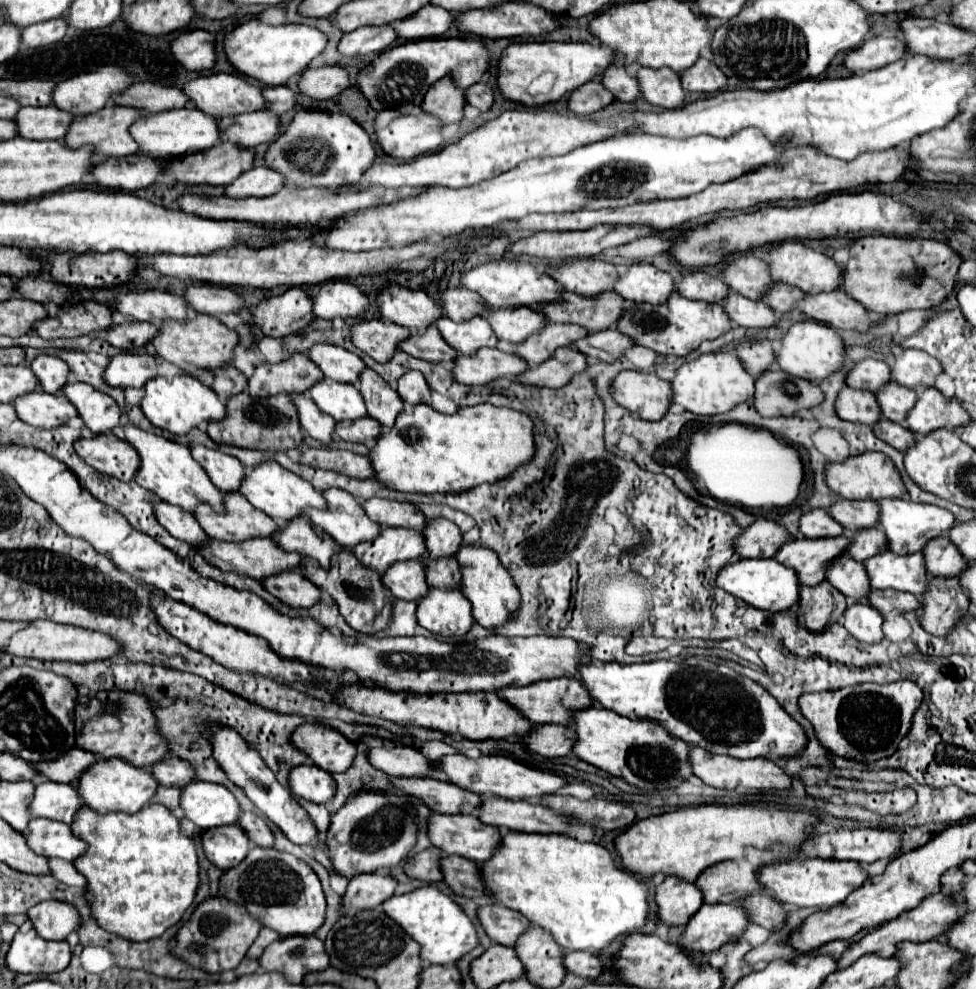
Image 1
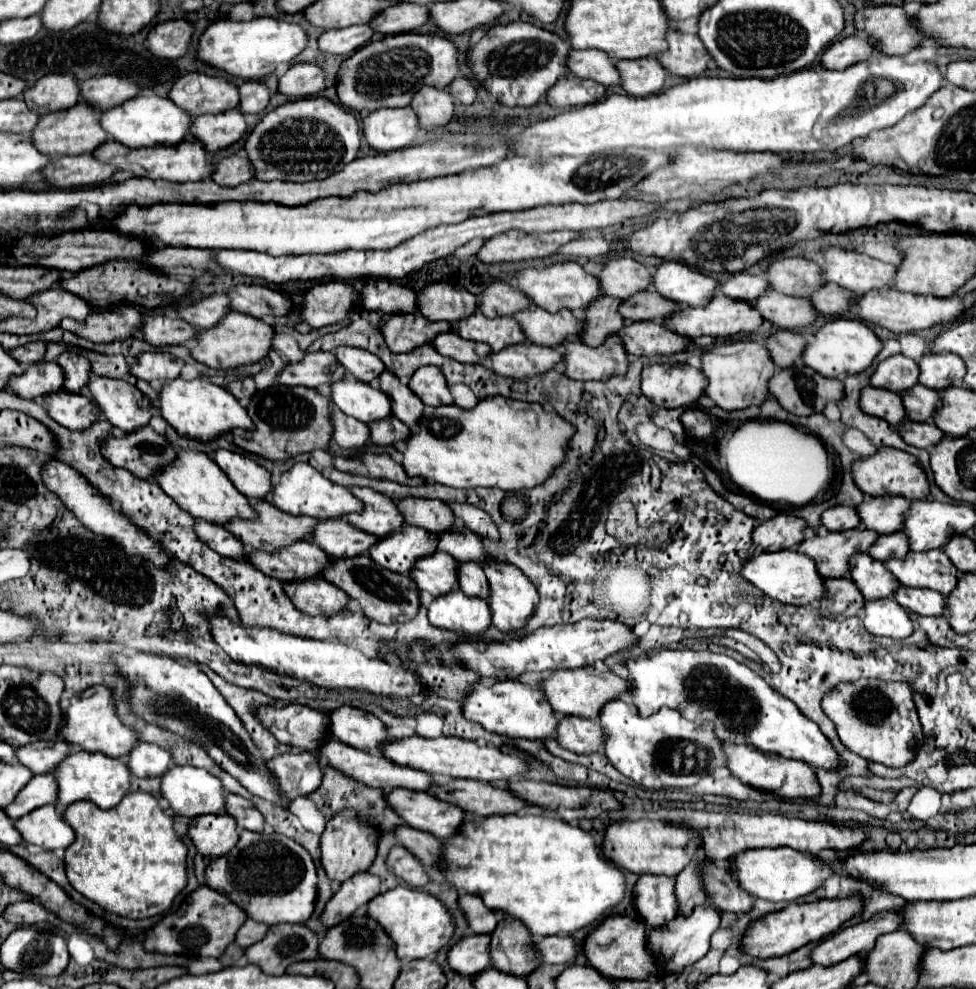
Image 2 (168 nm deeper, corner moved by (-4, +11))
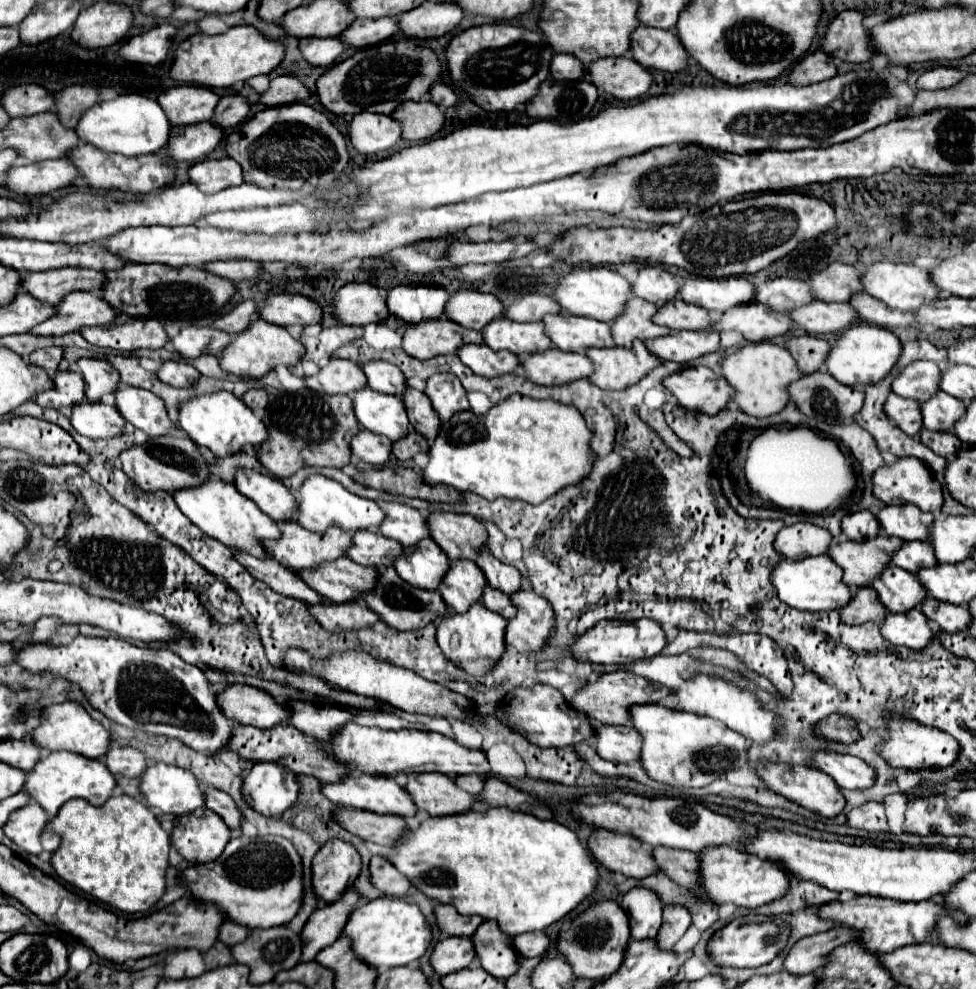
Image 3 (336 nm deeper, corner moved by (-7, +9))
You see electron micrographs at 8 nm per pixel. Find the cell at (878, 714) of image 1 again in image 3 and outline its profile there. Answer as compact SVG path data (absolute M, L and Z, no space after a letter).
M894 714L894 718L888 718L886 724L886 734L888 738L884 738L884 742L876 748L876 752L886 760L888 766L892 768L904 768L904 770L928 770L928 768L946 768L950 766L956 756L958 756L958 742L950 736L940 732L938 728L932 726L924 726L916 720L904 718Z

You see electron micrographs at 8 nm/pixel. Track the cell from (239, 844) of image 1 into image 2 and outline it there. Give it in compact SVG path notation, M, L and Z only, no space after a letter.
M225 812L193 818L187 828L187 836L195 844L197 852L209 858L227 854L239 840L237 822Z

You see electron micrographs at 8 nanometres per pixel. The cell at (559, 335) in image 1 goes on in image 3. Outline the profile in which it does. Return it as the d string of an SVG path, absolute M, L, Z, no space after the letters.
M630 298L618 318L610 322L612 340L616 346L630 346L634 338L654 338L664 336L670 328L656 326L650 318L656 312L656 304L650 304L642 298Z

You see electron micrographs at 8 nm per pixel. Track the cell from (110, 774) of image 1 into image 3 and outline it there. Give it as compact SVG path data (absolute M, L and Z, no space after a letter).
M48 752L42 756L42 760L34 766L32 774L26 778L24 788L32 794L32 800L38 802L48 818L54 818L62 804L66 804L72 798L84 798L92 806L102 806L118 786L114 774L108 770L108 766L102 760L86 758L74 752Z

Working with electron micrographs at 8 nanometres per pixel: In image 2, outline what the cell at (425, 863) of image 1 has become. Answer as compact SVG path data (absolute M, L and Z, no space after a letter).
M393 846L387 854L387 868L397 876L401 878L403 882L407 882L409 886L415 886L415 888L421 888L429 882L429 876L427 872L423 870L421 862L417 862L411 852L407 852L403 846Z

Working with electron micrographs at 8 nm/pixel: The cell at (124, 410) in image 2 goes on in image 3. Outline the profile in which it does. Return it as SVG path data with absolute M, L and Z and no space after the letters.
M118 384L114 390L114 398L122 418L134 428L142 430L148 438L164 436L174 428L166 414L164 402L156 394L144 388Z

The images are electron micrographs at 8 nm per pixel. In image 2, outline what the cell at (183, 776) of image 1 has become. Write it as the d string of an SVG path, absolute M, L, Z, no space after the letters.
M141 742L129 752L125 764L129 764L131 774L139 778L163 776L169 770L169 752L159 748L157 744Z

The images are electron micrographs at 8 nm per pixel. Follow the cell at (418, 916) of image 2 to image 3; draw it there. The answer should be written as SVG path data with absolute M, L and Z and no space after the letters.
M390 896L358 904L344 926L344 934L352 938L352 950L358 954L358 958L370 966L376 966L378 970L418 962L432 942L432 928L420 908L404 898Z

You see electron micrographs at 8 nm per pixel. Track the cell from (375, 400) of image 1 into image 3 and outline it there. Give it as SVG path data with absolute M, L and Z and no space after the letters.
M406 386L406 390L404 390L404 406L406 406L408 420L410 420L412 428L416 432L424 434L424 438L428 442L432 442L432 438L436 438L436 430L440 428L440 418L432 410L432 404L428 402L426 394Z

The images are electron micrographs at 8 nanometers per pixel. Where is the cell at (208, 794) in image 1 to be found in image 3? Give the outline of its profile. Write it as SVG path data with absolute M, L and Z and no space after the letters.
M170 764L150 766L142 776L140 790L148 800L148 806L174 816L206 806L206 794L196 776L190 770Z

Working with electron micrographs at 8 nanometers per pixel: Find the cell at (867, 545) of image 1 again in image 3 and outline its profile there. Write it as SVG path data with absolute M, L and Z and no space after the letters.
M914 540L914 542L904 542L900 550L894 552L892 564L916 574L920 566L932 566L936 558L932 558L932 550L928 550L926 540Z

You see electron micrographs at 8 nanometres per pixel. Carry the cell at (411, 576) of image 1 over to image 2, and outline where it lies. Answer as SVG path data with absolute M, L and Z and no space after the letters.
M435 552L433 556L423 558L415 570L413 580L421 590L427 590L433 598L445 596L445 592L453 592L457 588L457 564L449 552Z

